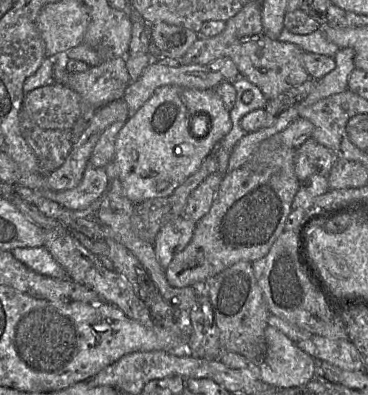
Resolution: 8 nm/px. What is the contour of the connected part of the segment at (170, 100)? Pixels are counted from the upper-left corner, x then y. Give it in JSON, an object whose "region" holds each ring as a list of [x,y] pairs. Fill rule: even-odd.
{"region":[[[162,86],[124,123],[116,141],[113,163],[126,197],[134,204],[170,196],[201,163],[215,151],[232,127],[230,112],[215,89],[198,90],[179,86]]]}

